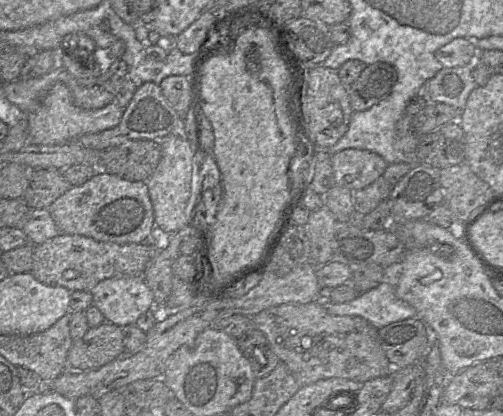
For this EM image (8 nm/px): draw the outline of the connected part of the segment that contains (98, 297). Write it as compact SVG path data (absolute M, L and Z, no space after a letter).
M142 276L105 279L90 292L105 322L121 328L134 325L143 313L155 307L153 292Z

